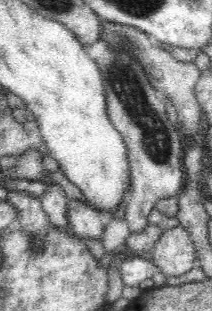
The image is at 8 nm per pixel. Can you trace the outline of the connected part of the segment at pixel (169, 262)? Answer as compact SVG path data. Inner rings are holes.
M182 226L165 230L152 248L153 263L166 277L178 277L195 266L194 240Z

